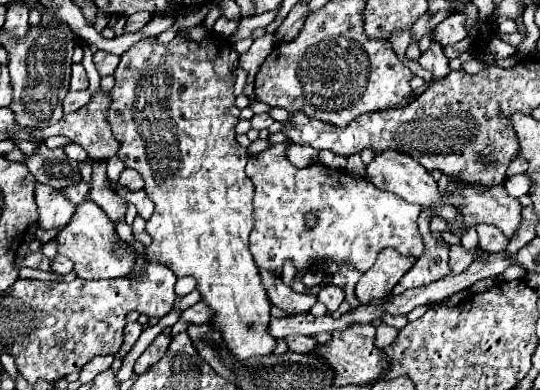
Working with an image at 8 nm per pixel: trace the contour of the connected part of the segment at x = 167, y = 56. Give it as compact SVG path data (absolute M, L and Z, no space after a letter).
M206 29L206 37L212 39L196 43L178 33L168 45L160 45L156 37L146 37L134 43L122 55L114 73L108 123L114 139L120 143L116 153L118 159L124 167L138 171L144 177L144 189L156 203L156 209L146 223L146 231L152 235L146 259L170 267L174 275L192 275L198 281L198 291L202 293L204 303L216 311L212 325L224 331L230 353L236 359L246 359L270 355L276 341L266 331L266 323L270 321L270 303L248 249L248 237L254 227L254 185L244 173L248 153L236 143L234 129L240 109L234 105L236 97L232 91L236 61L240 55L212 29Z

